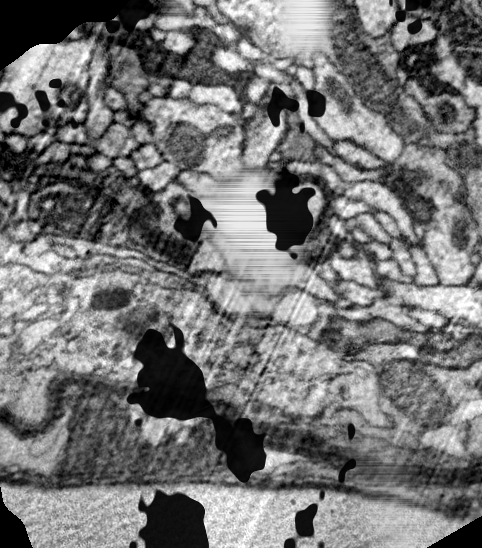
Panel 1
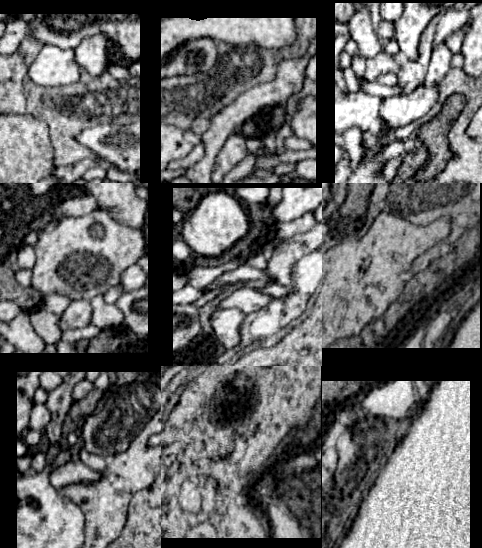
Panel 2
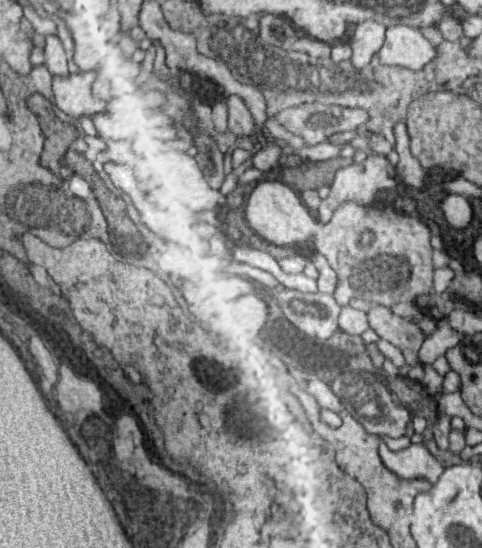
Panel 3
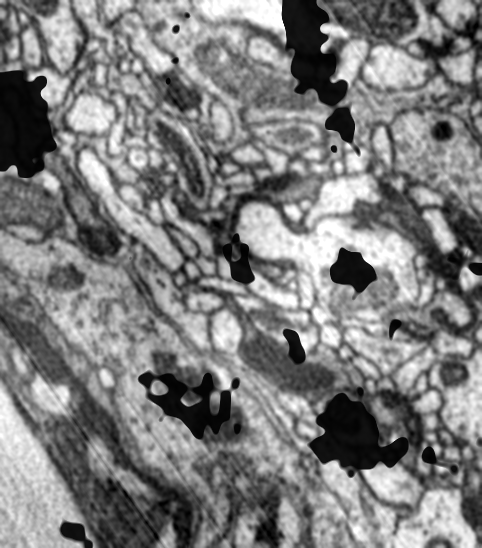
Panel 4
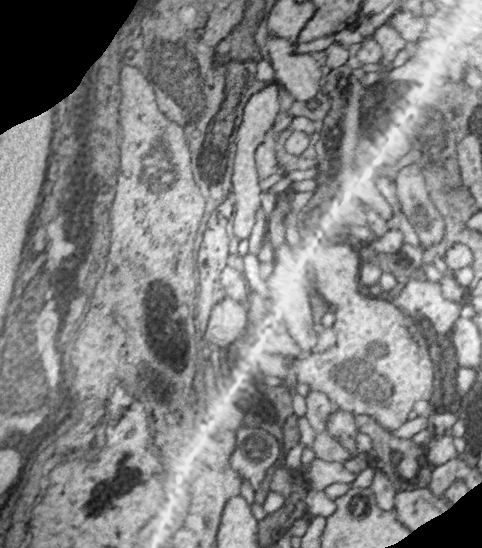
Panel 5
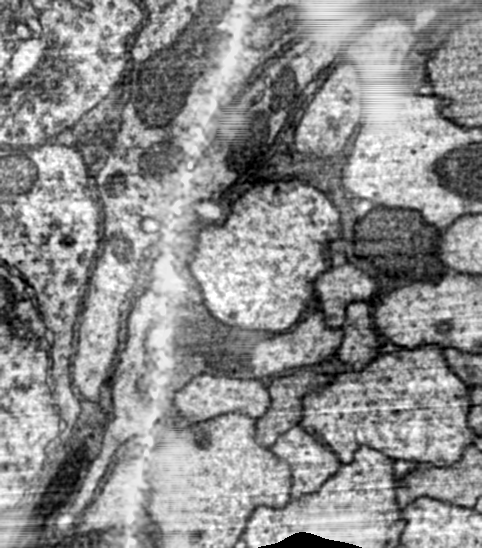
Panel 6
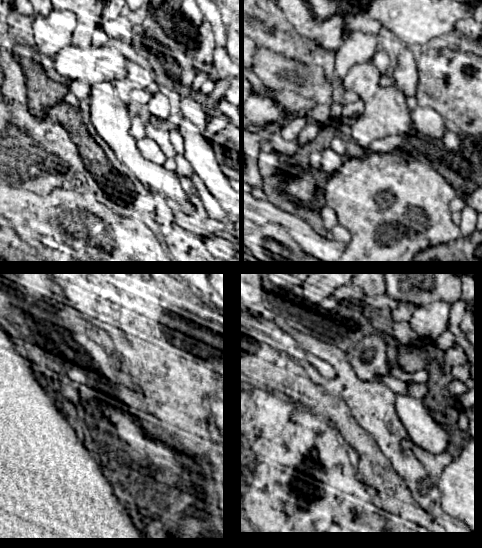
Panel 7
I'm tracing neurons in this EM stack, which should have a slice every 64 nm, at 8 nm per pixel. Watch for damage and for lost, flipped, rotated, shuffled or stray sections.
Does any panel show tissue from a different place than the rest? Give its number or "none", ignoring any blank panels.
6

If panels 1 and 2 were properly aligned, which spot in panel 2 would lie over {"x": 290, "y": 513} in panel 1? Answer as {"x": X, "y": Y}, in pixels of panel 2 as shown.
{"x": 457, "y": 393}

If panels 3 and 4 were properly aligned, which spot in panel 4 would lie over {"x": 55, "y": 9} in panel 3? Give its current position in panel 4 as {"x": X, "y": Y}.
{"x": 32, "y": 10}

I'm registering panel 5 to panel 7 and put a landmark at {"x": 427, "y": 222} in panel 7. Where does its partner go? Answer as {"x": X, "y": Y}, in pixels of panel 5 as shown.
{"x": 389, "y": 397}

